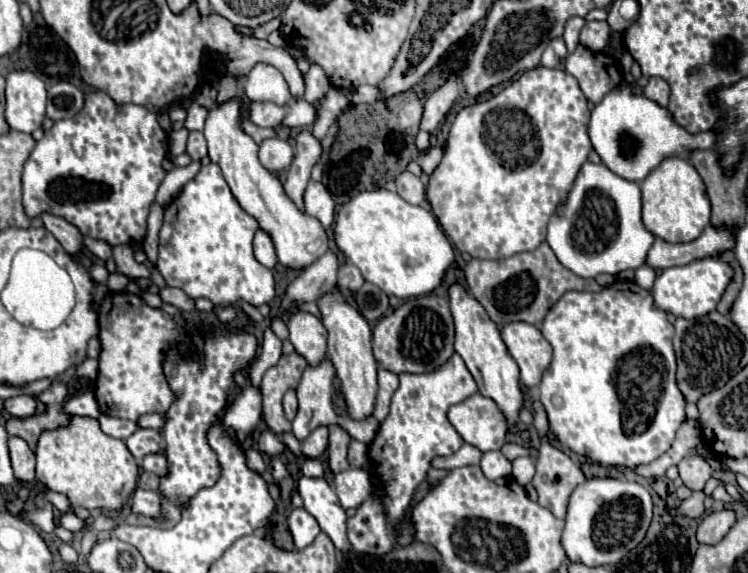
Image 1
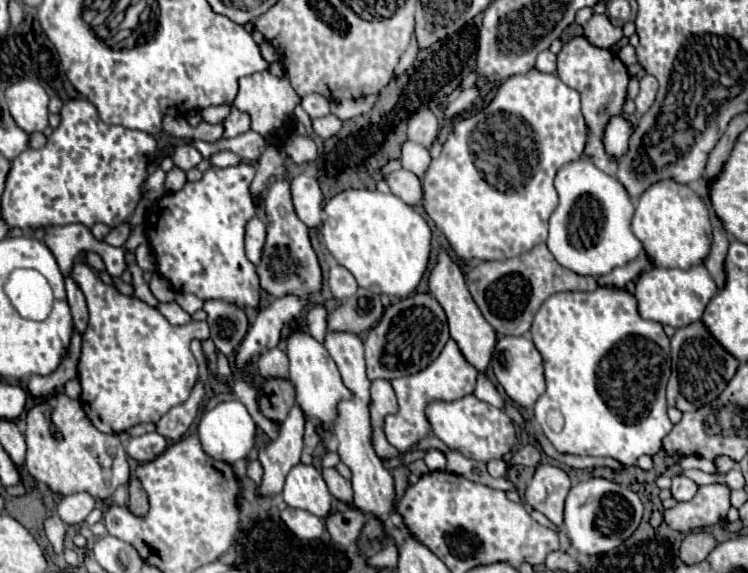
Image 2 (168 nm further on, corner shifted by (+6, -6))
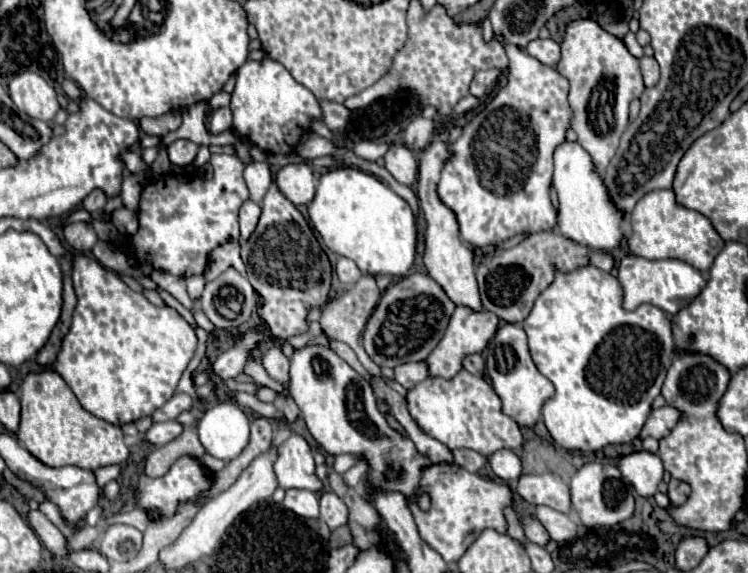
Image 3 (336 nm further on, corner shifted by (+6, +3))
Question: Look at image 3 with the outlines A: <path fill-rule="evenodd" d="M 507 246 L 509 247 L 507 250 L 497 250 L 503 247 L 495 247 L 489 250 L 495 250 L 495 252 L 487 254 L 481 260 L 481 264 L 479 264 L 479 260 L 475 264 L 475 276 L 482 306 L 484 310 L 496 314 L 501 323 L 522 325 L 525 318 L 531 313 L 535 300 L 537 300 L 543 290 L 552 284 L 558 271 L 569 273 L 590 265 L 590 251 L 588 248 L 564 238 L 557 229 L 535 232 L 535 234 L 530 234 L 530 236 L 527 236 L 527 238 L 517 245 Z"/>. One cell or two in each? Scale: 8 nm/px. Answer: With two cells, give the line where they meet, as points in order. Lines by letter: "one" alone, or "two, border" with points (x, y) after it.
A: one

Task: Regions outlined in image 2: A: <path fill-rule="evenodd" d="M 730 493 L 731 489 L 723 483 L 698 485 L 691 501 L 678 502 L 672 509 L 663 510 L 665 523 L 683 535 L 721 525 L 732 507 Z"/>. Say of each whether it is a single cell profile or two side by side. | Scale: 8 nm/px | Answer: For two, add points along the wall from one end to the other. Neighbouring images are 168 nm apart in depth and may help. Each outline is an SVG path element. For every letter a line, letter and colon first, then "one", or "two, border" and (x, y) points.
A: one

